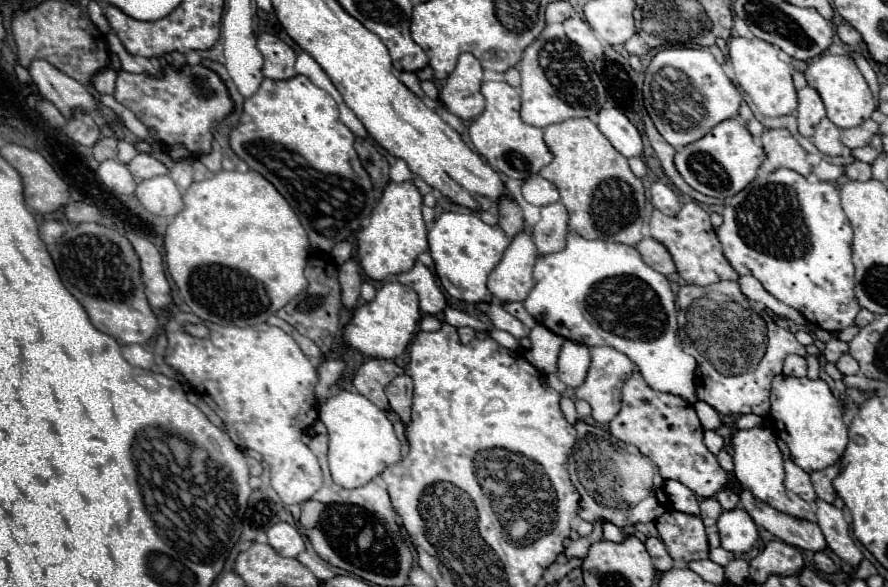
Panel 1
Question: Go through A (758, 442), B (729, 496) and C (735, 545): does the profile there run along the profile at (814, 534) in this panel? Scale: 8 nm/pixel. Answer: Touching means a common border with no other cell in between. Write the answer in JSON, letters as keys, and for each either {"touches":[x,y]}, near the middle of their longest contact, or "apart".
{"A":{"touches":[775,508]},"B":{"touches":[738,498]},"C":{"touches":[749,516]}}

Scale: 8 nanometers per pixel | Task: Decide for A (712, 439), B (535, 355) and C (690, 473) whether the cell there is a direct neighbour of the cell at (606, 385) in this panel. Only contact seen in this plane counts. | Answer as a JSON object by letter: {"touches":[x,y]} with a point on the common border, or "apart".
{"A":"apart","B":"apart","C":{"touches":[620,397]}}

